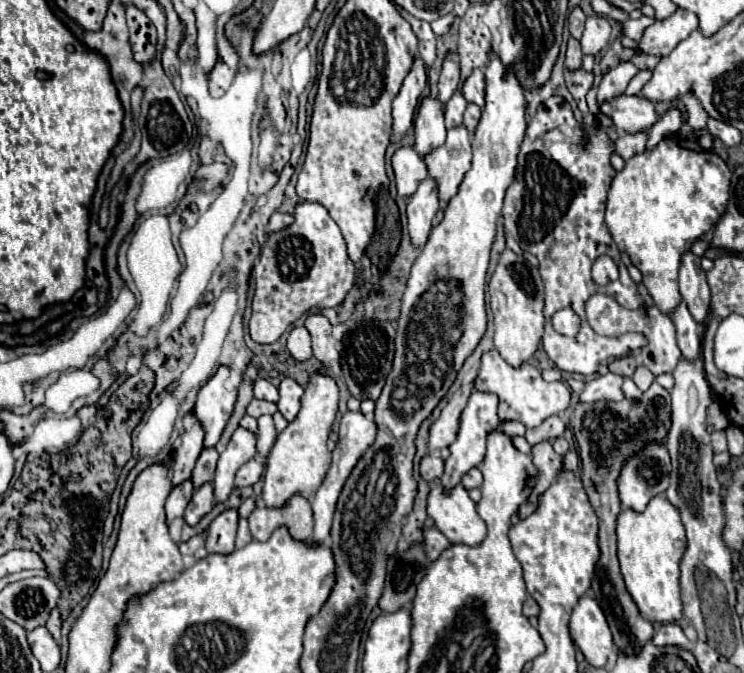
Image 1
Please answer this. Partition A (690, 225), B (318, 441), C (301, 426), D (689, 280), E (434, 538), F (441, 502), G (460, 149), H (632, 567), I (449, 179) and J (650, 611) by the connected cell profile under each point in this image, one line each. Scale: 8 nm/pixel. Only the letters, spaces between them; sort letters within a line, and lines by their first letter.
A
B C
D
E
F
G I
H J

